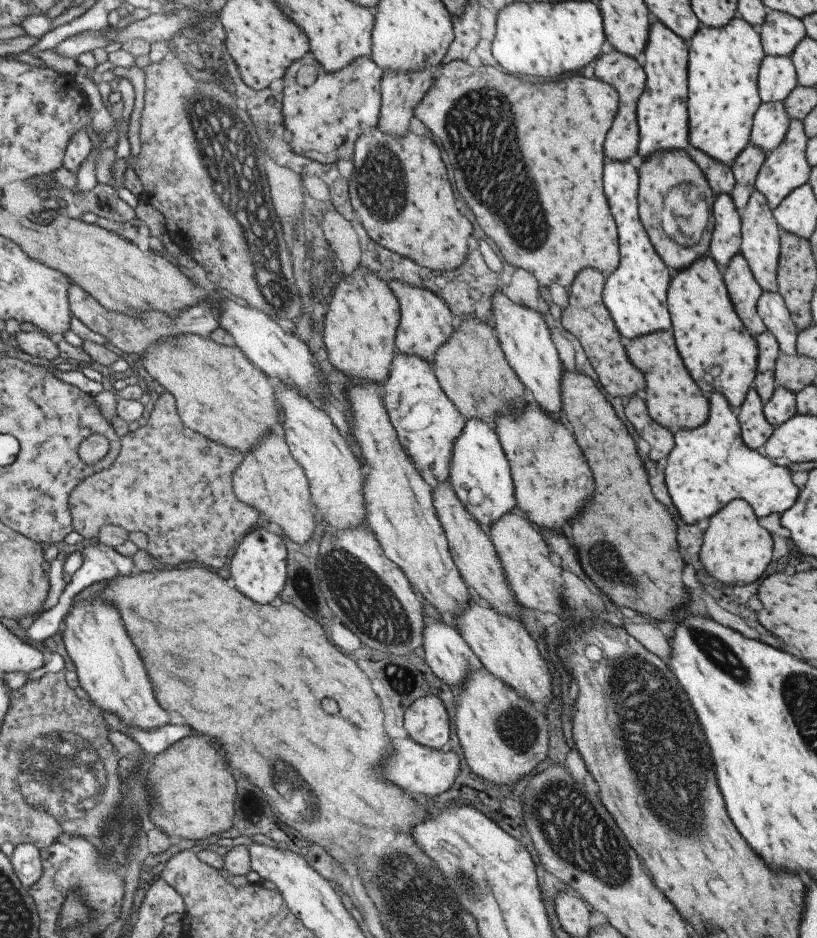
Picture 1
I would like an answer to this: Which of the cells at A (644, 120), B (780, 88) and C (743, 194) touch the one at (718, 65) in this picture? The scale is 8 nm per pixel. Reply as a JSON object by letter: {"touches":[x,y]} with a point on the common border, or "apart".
{"A":{"touches":[686,94]},"B":{"touches":[756,80]},"C":{"touches":[738,153]}}

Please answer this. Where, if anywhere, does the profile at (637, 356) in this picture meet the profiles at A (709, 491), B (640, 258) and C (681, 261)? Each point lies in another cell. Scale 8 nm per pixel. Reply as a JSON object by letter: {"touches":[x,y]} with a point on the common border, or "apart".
{"A":{"touches":[697,426]},"B":{"touches":[649,332]},"C":"apart"}

